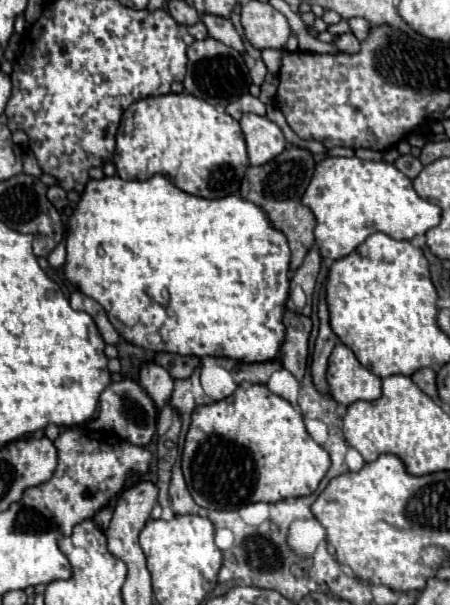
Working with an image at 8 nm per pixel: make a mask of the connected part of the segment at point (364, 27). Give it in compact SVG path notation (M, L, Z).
M350 19L348 21L350 23L350 27L352 27L352 33L356 35L356 39L362 43L368 35L370 35L370 23L366 21L366 19Z

